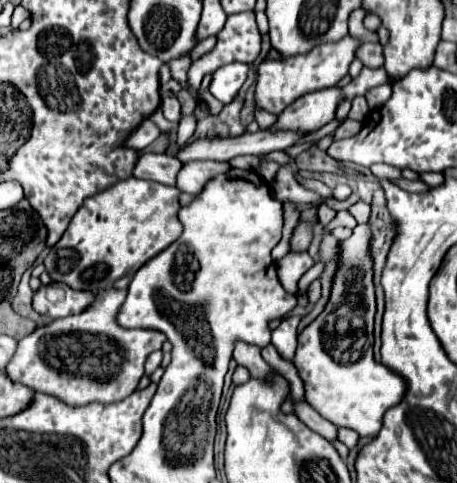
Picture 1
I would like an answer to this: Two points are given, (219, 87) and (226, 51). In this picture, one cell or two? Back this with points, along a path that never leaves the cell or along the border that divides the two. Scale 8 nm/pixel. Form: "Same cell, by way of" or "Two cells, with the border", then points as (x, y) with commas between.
Two cells, with the border (212, 74), (216, 72), (218, 68), (221, 68), (226, 64), (231, 64), (234, 62), (241, 62), (250, 66)

